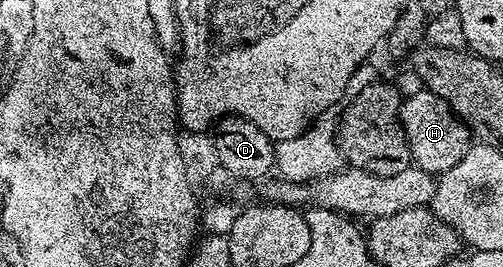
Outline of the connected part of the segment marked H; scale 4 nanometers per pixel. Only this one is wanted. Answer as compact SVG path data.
M426 88L422 89L419 94L403 100L402 105L398 109L398 120L402 123L402 130L410 148L411 162L417 168L423 169L425 173L431 175L441 175L444 171L450 169L472 144L472 138L470 138L469 133L471 130L468 125L457 116L444 99L437 97L434 93L430 93Z

